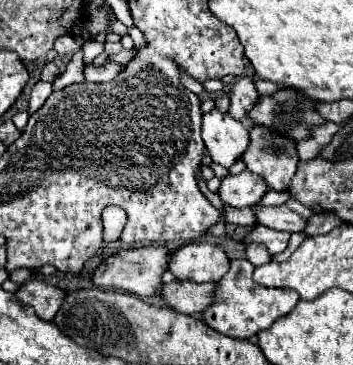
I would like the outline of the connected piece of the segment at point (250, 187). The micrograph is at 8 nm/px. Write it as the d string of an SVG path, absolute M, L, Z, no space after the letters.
M244 170L236 176L226 176L222 180L218 196L224 204L232 208L246 208L246 206L254 206L264 196L266 190L268 186L262 178Z

